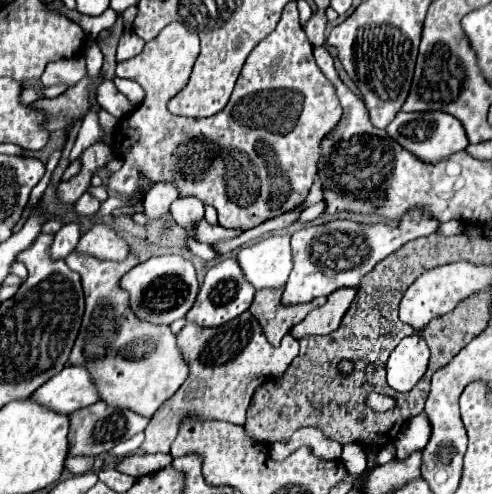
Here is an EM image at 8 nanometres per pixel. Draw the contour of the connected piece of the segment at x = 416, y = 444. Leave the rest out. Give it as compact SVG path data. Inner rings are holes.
M424 413L412 417L412 421L406 421L404 429L400 431L400 435L398 435L396 443L394 443L396 449L398 449L396 459L404 461L412 453L422 451L424 445L428 443L428 433L430 433L430 429L428 429L428 417L424 417Z

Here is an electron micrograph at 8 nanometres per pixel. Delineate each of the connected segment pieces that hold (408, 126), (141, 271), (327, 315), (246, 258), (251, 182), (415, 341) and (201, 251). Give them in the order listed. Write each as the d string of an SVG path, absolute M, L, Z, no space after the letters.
M400 111L396 115L396 119L388 125L386 131L394 141L404 145L404 149L412 151L416 157L424 159L426 163L440 161L452 153L464 151L468 145L468 137L466 137L462 123L444 111L426 111L426 113L404 113L404 111Z
M162 255L152 257L134 269L130 269L122 279L120 285L130 293L130 307L132 311L146 321L160 323L160 325L172 325L176 319L184 317L190 307L194 305L194 299L198 295L198 281L196 271L192 263L180 255Z
M340 289L340 293L332 293L324 305L312 310L300 323L295 325L289 333L295 339L306 335L323 336L334 333L334 331L340 327L340 321L342 321L342 317L344 317L344 313L348 311L350 303L354 301L354 297L356 297L356 289Z
M274 235L240 249L238 263L256 289L284 287L292 271L290 235Z
M291 1L284 7L278 27L248 55L228 105L208 123L212 129L206 129L206 119L176 117L166 107L168 101L188 83L192 65L199 52L198 34L188 31L184 25L172 23L164 27L154 41L148 41L140 55L136 55L132 61L122 61L116 65L116 77L140 83L146 91L146 99L138 109L134 109L134 113L120 121L114 133L114 151L118 157L122 157L124 165L110 177L110 191L134 193L140 173L146 173L152 183L170 181L178 185L180 193L196 195L202 203L216 207L218 223L222 227L246 231L304 203L318 173L318 161L322 153L320 143L338 125L342 117L342 107L332 83L324 77L324 73L320 73L314 61L312 45L300 25L296 1Z
M420 333L404 337L386 363L386 380L394 391L408 393L426 373L430 350Z
M186 237L186 247L188 247L194 255L198 255L198 257L202 257L202 259L206 259L206 261L210 261L210 259L216 257L210 245L206 245L206 243L196 243L196 241L190 239L190 237Z

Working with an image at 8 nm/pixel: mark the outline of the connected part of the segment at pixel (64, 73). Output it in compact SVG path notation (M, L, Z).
M72 57L72 59L60 59L54 63L48 63L40 81L44 87L56 85L56 83L76 85L84 75L86 75L86 61L82 57Z

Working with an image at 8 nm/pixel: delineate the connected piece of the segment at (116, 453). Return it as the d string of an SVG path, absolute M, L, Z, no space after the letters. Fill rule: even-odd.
M144 432L134 435L132 438L122 441L115 445L108 454L114 457L122 458L126 455L136 452L144 441Z

